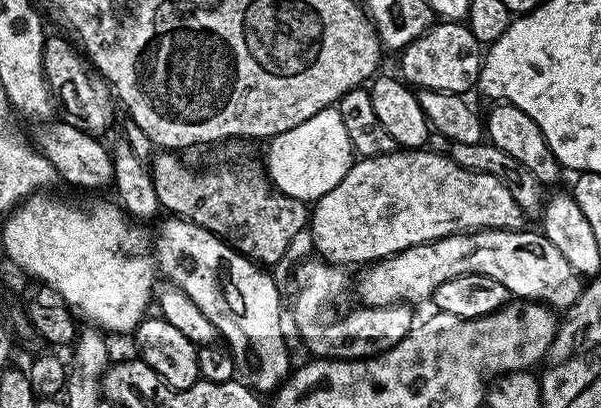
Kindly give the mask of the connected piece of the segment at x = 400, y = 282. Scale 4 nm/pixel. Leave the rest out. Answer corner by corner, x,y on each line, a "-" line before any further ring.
482,230
481,232
455,232
446,238
438,238
431,240
425,244
415,244
401,252
395,252
393,256
387,256
385,260
377,260
371,266
365,267
364,272
360,276
360,281
355,281
354,292
360,295
359,303
368,308
381,308
382,306
390,306
391,304
402,304
407,302
409,305
416,306
419,300
424,302
431,301
434,290
438,290
438,286
442,286
442,282
447,282
450,278
458,278
459,276
485,276
486,278
494,278
494,282
502,282
502,286
506,286
506,290
513,297
521,300
534,300
541,304
548,305
553,310
567,310
577,298
580,297
582,287
582,278
574,270
574,266
570,266
570,262
566,262
565,256
558,250
558,246
554,246
554,242
550,242
544,237
543,231
528,232
529,230
521,230
519,232
511,232
510,230

